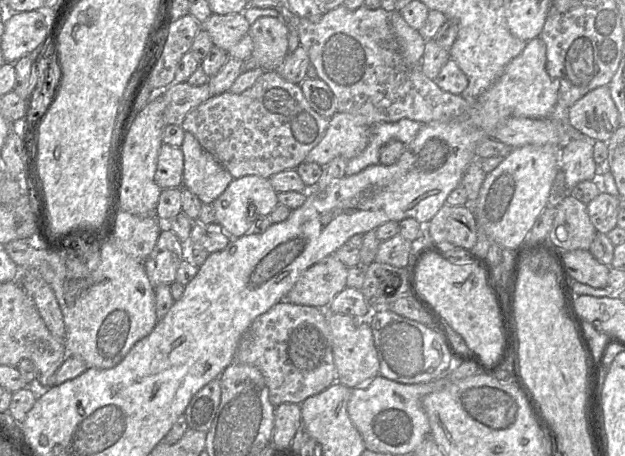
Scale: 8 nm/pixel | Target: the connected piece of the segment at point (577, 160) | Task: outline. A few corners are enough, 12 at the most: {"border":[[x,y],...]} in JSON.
{"border":[[572,140],[559,151],[560,169],[571,190],[594,180],[598,165],[594,146]]}

